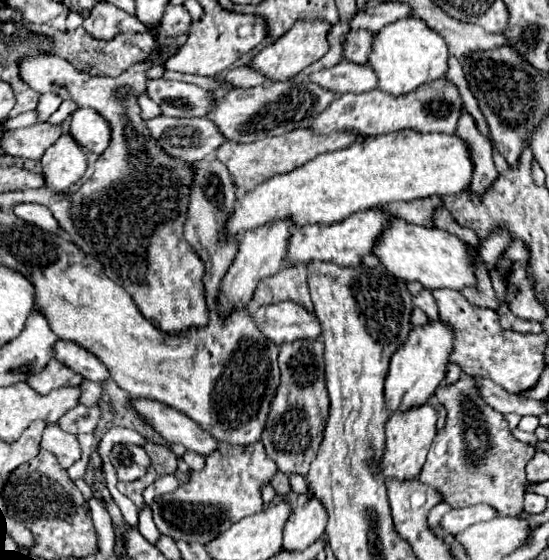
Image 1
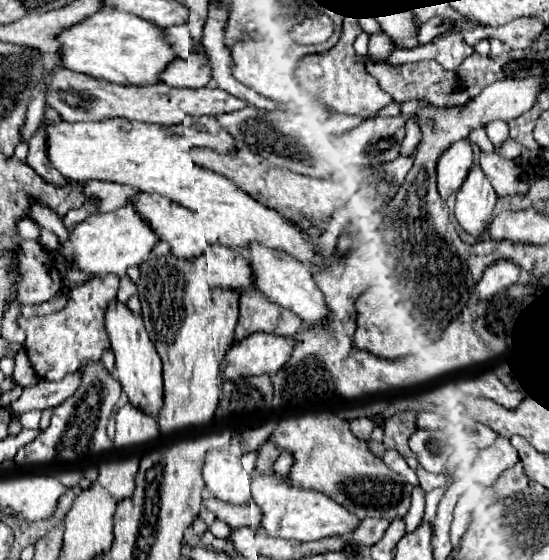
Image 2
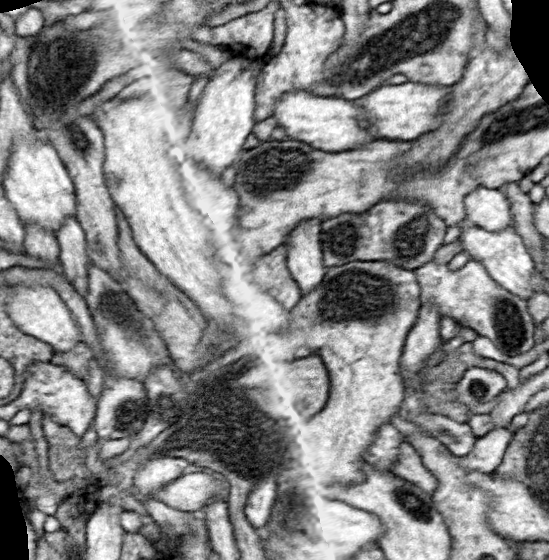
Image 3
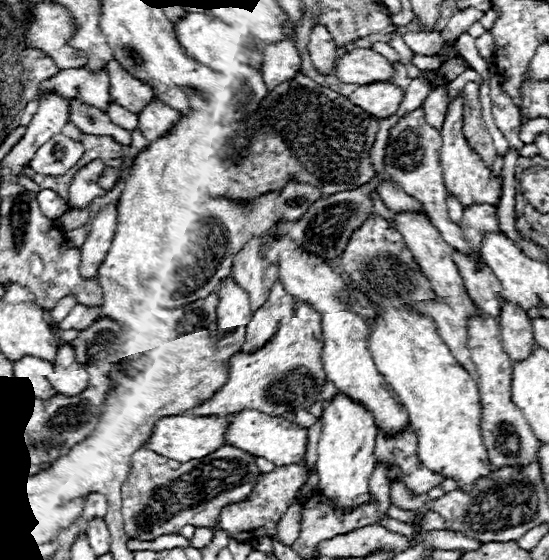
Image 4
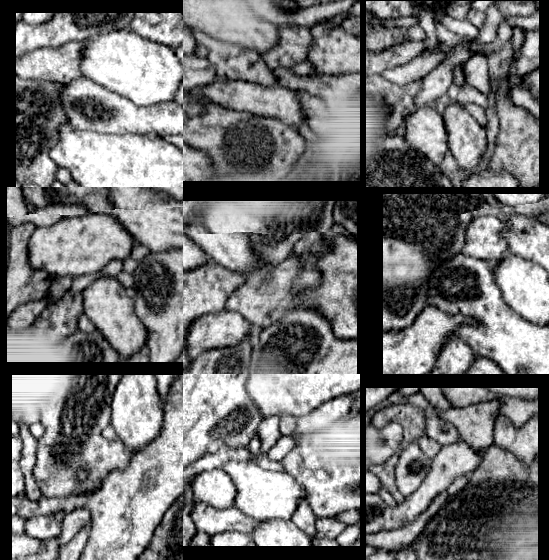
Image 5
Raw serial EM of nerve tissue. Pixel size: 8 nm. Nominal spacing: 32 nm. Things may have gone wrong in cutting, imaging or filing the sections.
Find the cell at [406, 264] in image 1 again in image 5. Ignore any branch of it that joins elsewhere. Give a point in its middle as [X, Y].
[83, 245]

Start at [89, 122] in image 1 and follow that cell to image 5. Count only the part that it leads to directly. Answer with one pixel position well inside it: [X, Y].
[425, 129]

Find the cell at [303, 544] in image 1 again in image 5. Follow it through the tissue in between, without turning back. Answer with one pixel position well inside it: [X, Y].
[214, 489]

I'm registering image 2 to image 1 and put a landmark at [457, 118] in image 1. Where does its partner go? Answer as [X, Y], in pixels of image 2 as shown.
[60, 109]

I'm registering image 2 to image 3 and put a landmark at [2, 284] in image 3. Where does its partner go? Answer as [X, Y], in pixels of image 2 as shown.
[219, 26]

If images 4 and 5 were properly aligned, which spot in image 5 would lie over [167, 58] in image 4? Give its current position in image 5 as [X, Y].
[519, 339]

